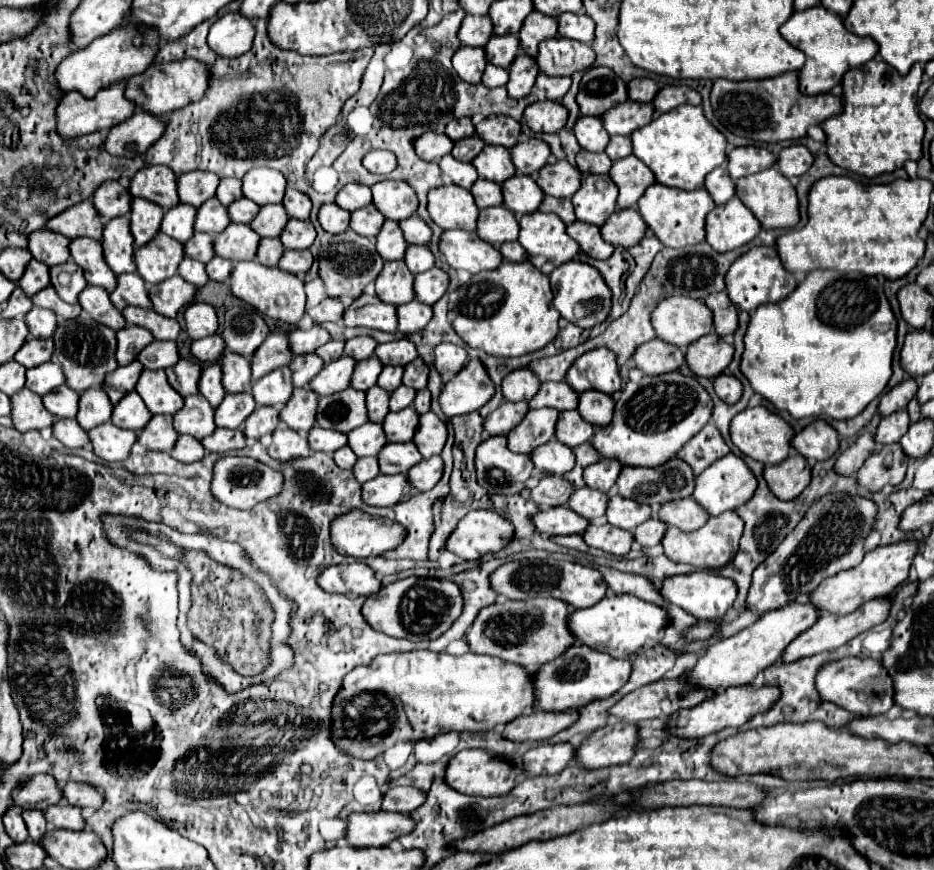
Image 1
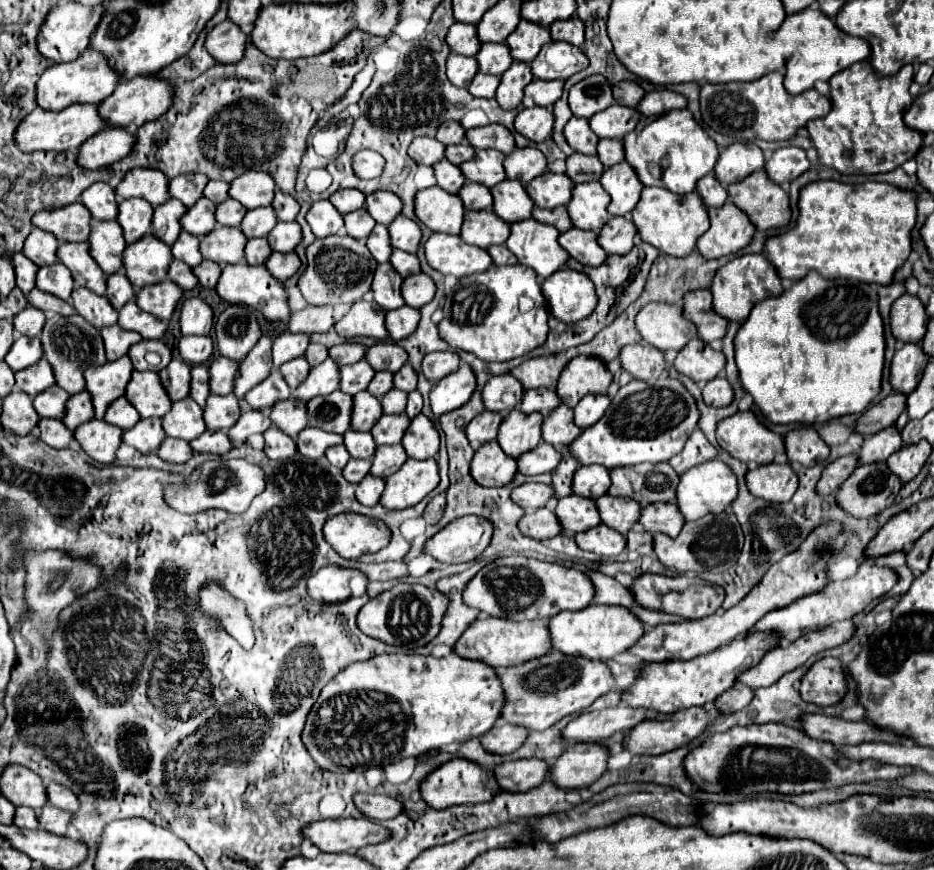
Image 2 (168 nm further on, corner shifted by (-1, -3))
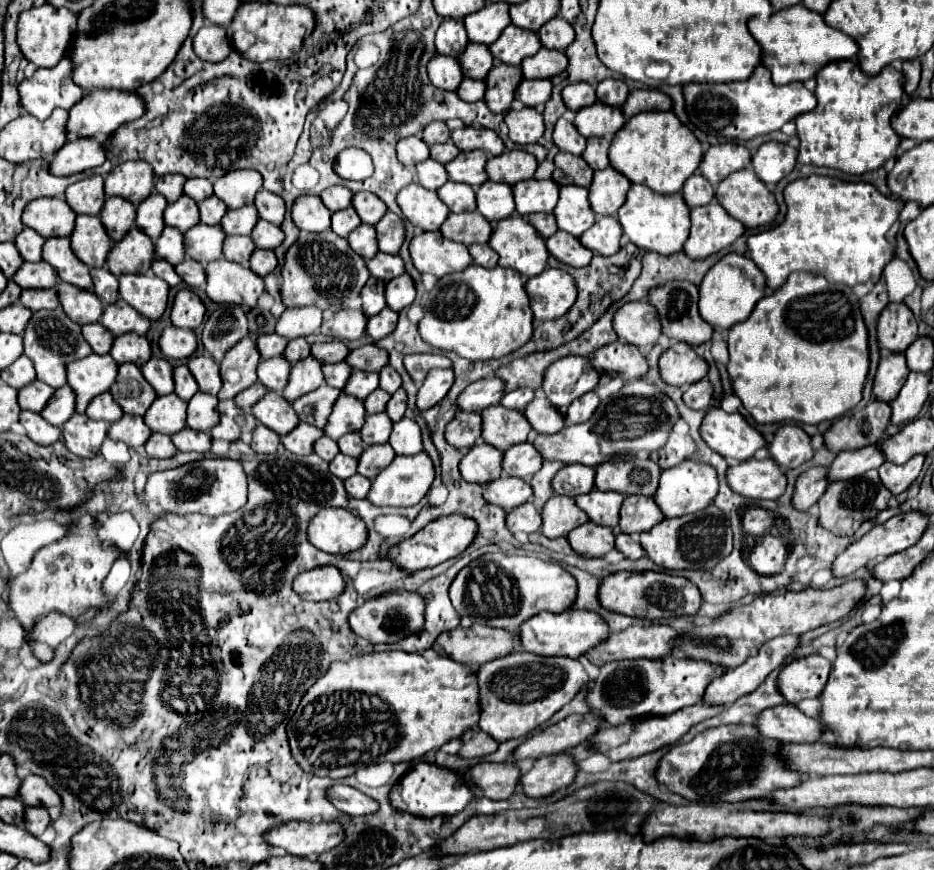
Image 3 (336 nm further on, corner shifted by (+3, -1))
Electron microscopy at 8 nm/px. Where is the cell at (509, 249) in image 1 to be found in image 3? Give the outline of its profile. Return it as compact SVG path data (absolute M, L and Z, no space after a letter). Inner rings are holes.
M470 245L468 251L470 251L474 263L480 267L496 267L496 263L498 263L498 253L494 249L490 249L490 245Z

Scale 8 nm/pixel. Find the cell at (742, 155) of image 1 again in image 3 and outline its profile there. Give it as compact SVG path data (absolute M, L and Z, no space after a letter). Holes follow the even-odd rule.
M720 143L720 145L712 145L704 153L698 171L716 187L724 177L748 165L750 165L750 153L746 147L736 143Z

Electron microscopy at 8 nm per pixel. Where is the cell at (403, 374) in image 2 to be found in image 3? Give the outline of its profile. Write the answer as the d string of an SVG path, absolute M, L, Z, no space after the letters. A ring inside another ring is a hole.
M386 365L378 375L380 375L380 389L384 389L386 393L390 393L390 395L392 395L396 389L400 389L402 381L400 381L400 375L396 373L396 369L394 369L394 367Z

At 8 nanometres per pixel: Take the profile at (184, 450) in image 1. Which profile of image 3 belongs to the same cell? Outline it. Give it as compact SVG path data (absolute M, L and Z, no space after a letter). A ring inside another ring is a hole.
M152 433L150 439L146 441L144 449L146 449L146 453L150 457L158 457L158 459L172 457L172 453L176 453L176 447L172 445L170 437L168 435L160 435L160 433Z

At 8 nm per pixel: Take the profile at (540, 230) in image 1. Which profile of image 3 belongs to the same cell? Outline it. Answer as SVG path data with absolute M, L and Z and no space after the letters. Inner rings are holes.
M520 215L500 219L492 229L488 245L500 255L500 267L514 269L524 279L536 277L546 269L546 243L536 233L536 229Z

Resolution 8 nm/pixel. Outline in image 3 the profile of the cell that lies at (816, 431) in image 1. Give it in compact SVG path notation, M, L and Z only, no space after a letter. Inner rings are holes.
M782 425L768 443L768 451L782 471L800 467L814 455L810 437L798 425Z

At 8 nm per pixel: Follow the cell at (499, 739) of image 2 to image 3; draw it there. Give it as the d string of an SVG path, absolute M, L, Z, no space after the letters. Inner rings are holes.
M468 729L468 733L464 733L460 739L462 739L462 747L460 747L458 755L464 759L484 757L484 755L496 751L496 747L498 747L498 743L480 729Z

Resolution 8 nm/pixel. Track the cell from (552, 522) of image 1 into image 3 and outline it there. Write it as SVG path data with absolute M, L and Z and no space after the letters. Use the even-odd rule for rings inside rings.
M524 503L506 515L506 527L512 533L518 533L518 531L536 533L540 529L540 525L542 525L540 511L532 503Z

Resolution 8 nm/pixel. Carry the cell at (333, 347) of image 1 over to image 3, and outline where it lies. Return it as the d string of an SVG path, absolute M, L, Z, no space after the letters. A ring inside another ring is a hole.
M300 337L300 339L290 339L284 353L282 353L292 365L298 363L300 359L306 359L310 355L310 345Z

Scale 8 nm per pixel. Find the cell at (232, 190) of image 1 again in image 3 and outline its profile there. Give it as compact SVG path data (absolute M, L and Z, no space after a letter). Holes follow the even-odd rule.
M186 179L184 193L200 203L212 195L212 181L208 181L208 179Z

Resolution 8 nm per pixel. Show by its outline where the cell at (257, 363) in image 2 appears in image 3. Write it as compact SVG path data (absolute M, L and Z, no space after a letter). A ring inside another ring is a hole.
M244 337L240 345L234 345L224 355L224 361L220 365L222 375L222 389L218 393L218 399L224 397L236 397L240 389L248 389L252 383L256 383L256 367L260 363L260 353L256 349L254 339Z

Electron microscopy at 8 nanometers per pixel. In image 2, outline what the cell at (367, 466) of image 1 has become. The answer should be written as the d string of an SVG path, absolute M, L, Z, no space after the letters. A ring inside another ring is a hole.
M350 459L348 465L342 469L344 471L344 479L348 479L350 483L360 483L368 473L370 473L370 465L372 461L358 461L358 459Z

